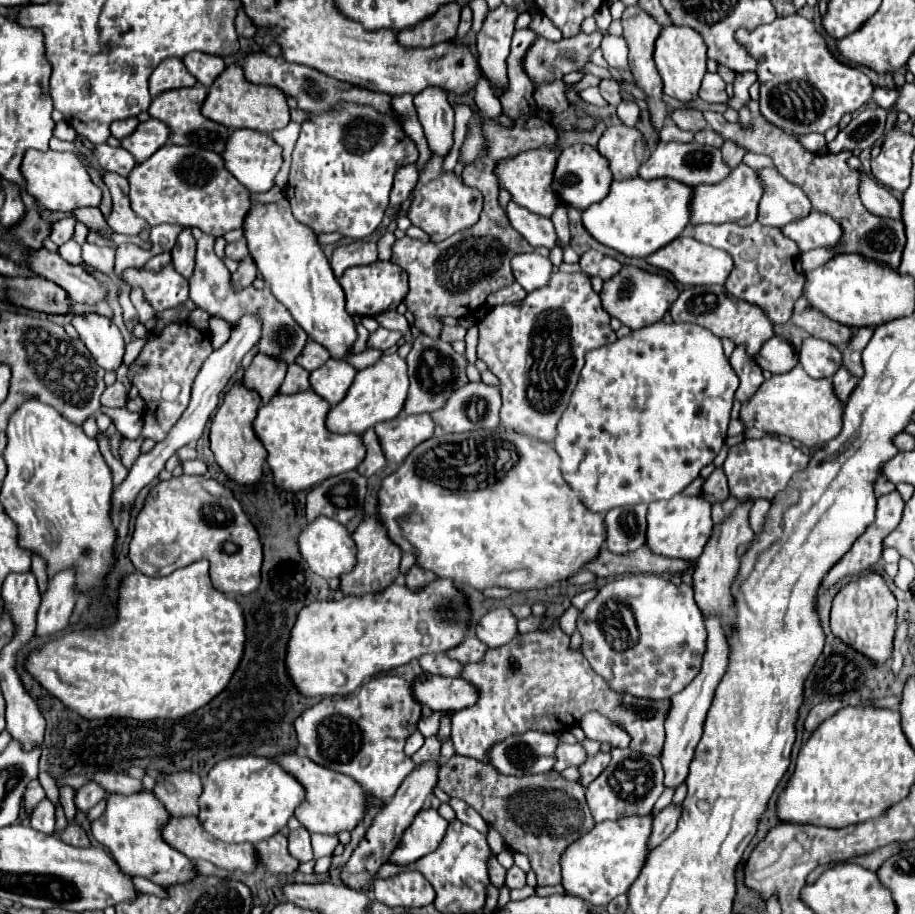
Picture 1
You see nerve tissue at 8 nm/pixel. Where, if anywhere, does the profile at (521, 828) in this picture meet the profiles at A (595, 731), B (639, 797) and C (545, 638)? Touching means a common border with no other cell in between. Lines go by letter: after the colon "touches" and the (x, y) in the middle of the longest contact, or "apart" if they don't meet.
A: apart
B: touches (588, 807)
C: touches (466, 755)

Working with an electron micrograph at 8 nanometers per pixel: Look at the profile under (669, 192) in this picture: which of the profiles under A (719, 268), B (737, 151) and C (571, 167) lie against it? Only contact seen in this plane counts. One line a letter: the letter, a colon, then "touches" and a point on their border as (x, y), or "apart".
A: touches (663, 246)
B: apart
C: touches (602, 199)

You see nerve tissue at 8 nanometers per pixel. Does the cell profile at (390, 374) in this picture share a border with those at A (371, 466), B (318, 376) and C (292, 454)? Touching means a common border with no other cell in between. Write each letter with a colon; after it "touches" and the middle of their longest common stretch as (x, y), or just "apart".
A: touches (367, 429)
B: touches (347, 390)
C: touches (334, 431)

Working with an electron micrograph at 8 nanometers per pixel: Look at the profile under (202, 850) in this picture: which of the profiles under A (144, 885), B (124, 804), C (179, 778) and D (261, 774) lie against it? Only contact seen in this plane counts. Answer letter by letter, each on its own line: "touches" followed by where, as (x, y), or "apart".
A: apart
B: touches (168, 843)
C: touches (183, 815)
D: touches (217, 838)

